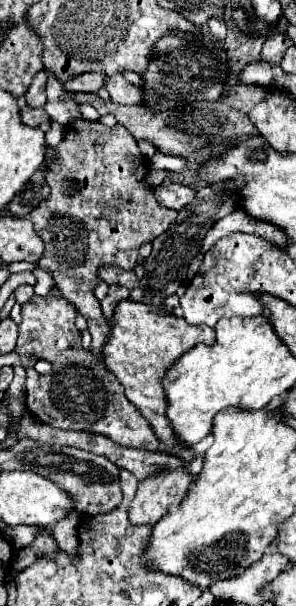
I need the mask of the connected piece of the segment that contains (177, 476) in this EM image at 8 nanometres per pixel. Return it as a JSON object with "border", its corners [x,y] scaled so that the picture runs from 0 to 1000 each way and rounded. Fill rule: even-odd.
{"border":[[[608,772],[541,776],[486,789],[466,799],[466,812],[439,832],[439,861],[446,865],[527,865],[568,838],[628,815],[628,802],[649,795],[649,782]]]}

